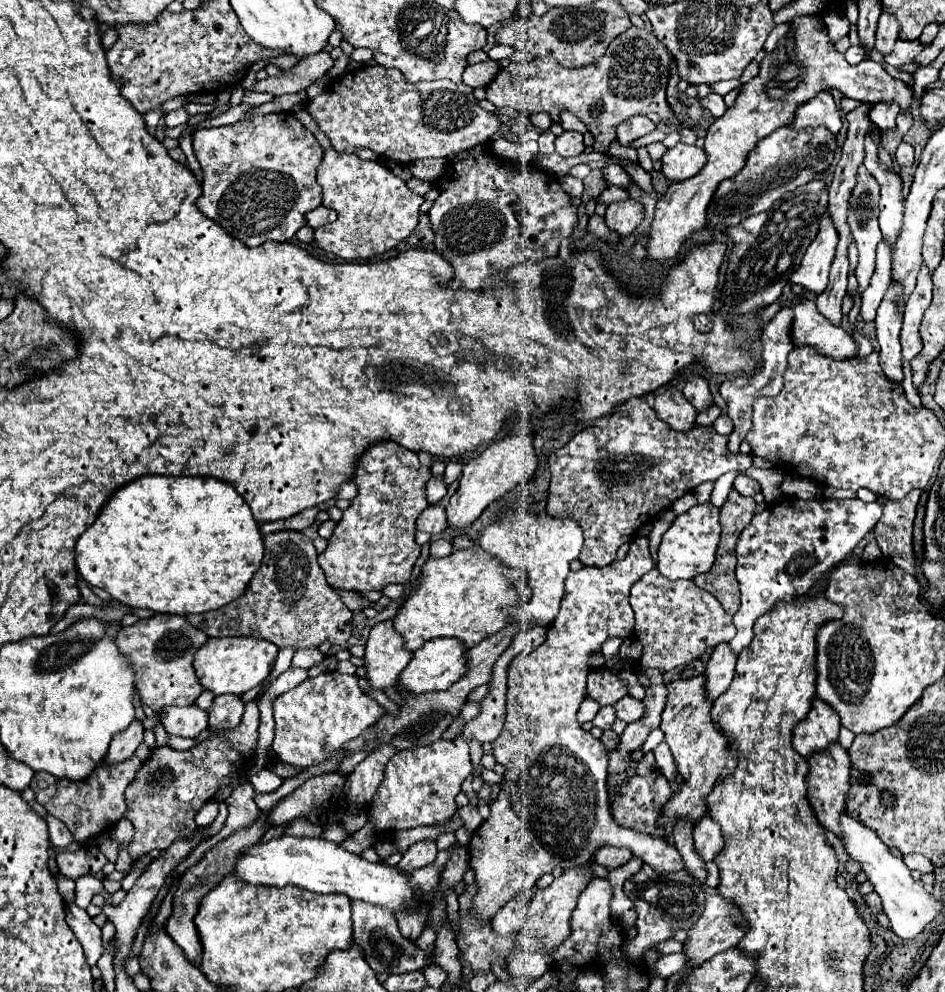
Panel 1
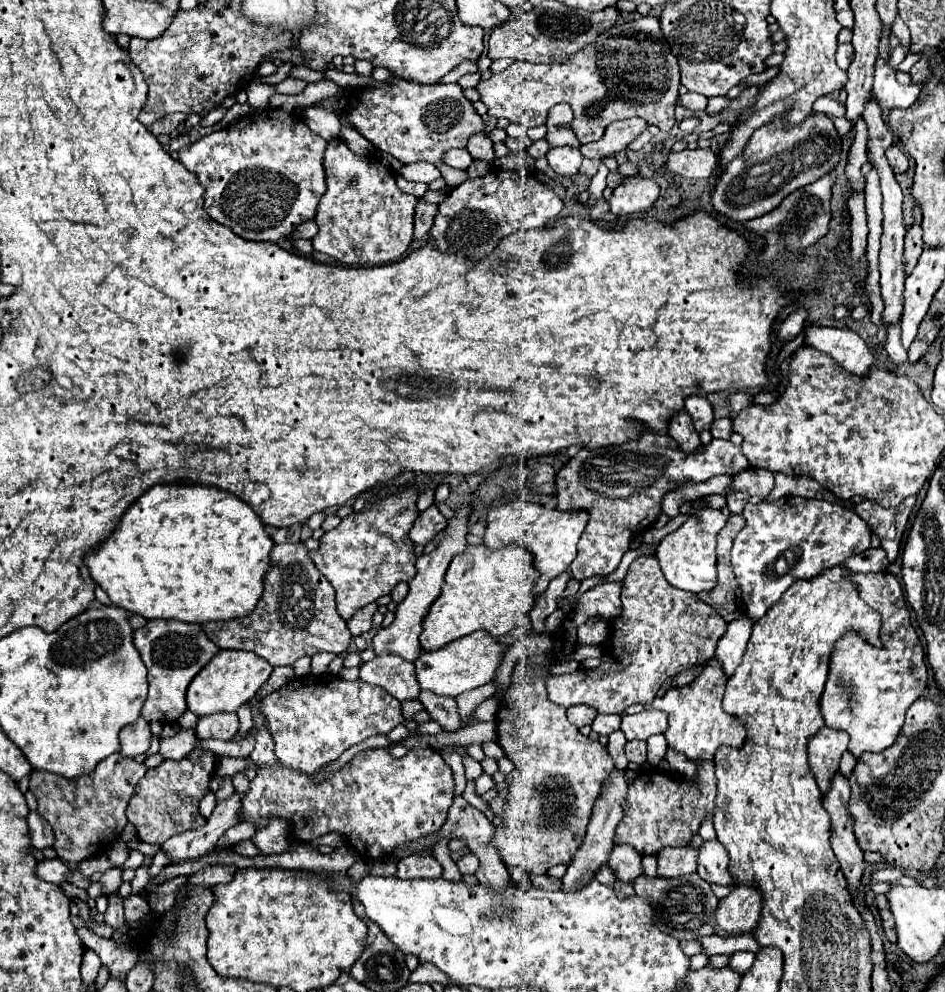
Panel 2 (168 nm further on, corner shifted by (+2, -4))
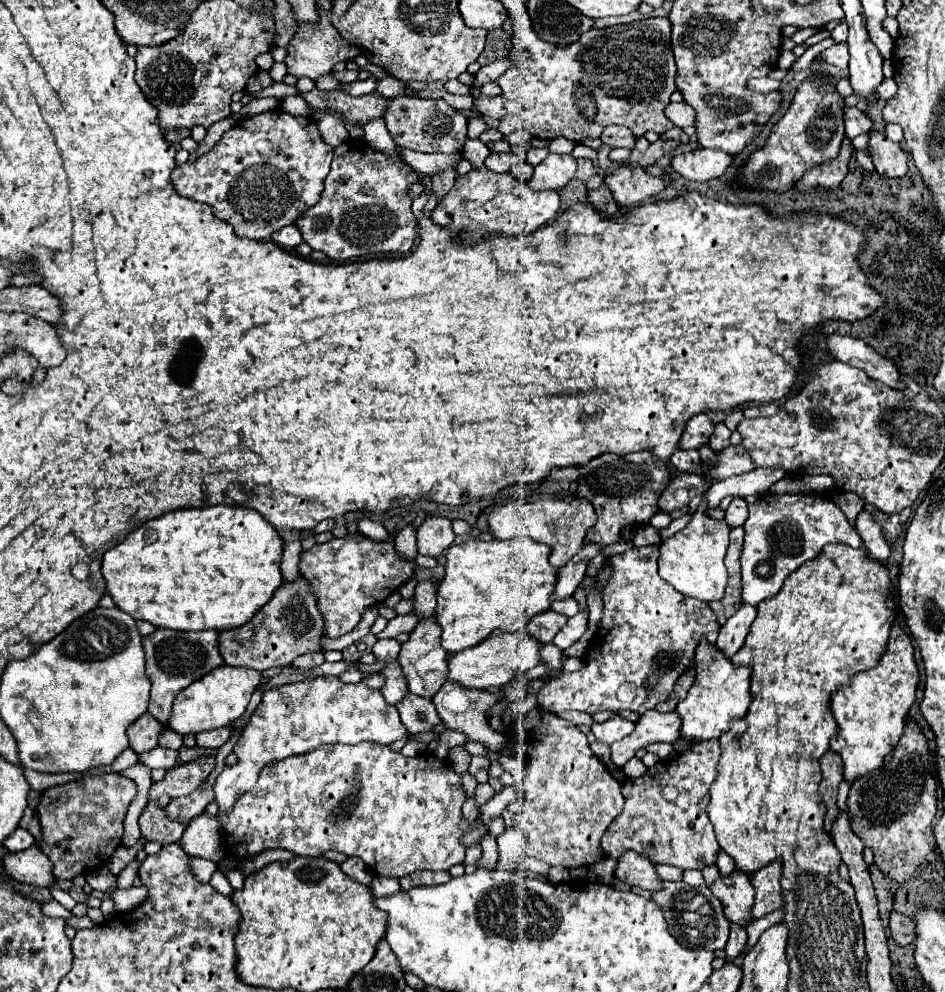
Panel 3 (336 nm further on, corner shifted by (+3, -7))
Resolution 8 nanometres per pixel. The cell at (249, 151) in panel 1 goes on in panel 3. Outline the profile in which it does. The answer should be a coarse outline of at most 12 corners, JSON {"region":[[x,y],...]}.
{"region":[[312,118],[238,120],[178,164],[182,196],[270,240],[320,200]]}

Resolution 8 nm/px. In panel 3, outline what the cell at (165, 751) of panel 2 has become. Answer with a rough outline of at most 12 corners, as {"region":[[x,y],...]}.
{"region":[[154,748],[138,756],[150,768],[170,770],[178,764],[178,750]]}

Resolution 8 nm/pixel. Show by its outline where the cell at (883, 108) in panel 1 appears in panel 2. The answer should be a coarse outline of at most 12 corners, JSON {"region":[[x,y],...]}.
{"region":[[881,27],[873,93],[883,111],[909,107],[921,85],[901,85],[889,65],[891,29]]}

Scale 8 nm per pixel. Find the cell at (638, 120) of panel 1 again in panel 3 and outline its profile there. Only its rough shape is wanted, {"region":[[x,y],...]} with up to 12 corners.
{"region":[[624,126],[604,128],[600,140],[614,148],[634,148]]}

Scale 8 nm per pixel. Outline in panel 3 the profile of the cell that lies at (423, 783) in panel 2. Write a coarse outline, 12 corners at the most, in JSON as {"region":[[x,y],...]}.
{"region":[[330,744],[262,768],[236,858],[358,856],[392,878],[464,860],[460,776]]}

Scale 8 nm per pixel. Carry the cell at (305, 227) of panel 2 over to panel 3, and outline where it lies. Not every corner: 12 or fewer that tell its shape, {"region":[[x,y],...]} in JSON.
{"region":[[296,226],[280,228],[272,240],[280,248],[296,248],[304,242]]}

